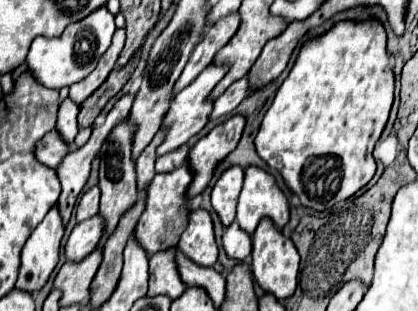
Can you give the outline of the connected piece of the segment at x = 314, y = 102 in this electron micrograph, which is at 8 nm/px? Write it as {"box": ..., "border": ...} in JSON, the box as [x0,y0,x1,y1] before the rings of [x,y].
{"box":[255,17,395,211],"border":[[[373,17],[365,21],[337,21],[327,33],[303,43],[289,77],[279,87],[273,105],[261,121],[255,137],[259,157],[281,173],[287,187],[299,195],[301,205],[313,211],[331,209],[337,201],[355,195],[373,179],[377,163],[371,151],[389,119],[393,89],[395,75],[391,69],[391,55],[387,53],[383,23]]]}

